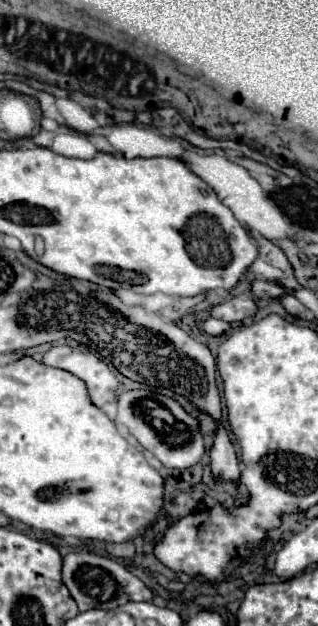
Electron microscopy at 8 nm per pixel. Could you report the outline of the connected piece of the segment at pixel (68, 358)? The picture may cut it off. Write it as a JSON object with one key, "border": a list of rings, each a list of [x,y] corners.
{"border":[[[67,345],[53,346],[44,354],[42,362],[47,366],[67,370],[79,380],[83,380],[89,390],[91,402],[99,408],[115,400],[119,393],[123,392],[114,372],[97,353],[83,345],[74,348]]]}

